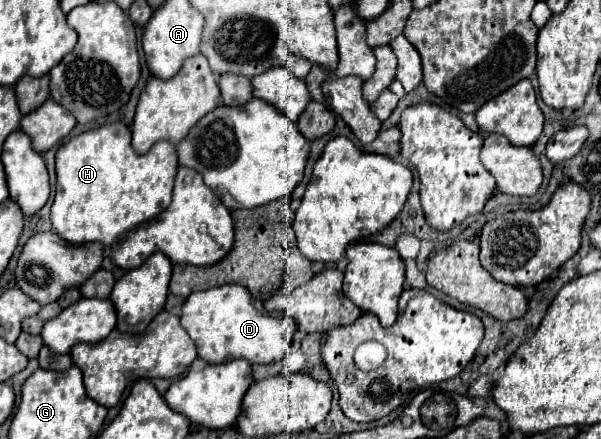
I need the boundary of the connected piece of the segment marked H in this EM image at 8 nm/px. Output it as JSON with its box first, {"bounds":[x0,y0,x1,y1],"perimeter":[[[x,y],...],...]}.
{"bounds":[52,122,178,246],"perimeter":[[[114,122],[80,136],[70,138],[56,152],[56,176],[58,190],[52,204],[52,228],[60,234],[62,240],[70,244],[88,244],[100,242],[104,246],[112,246],[120,236],[134,230],[138,224],[152,220],[172,202],[174,176],[178,170],[178,154],[172,144],[156,144],[152,152],[144,156],[136,156],[130,146],[130,130],[122,122]]]}

